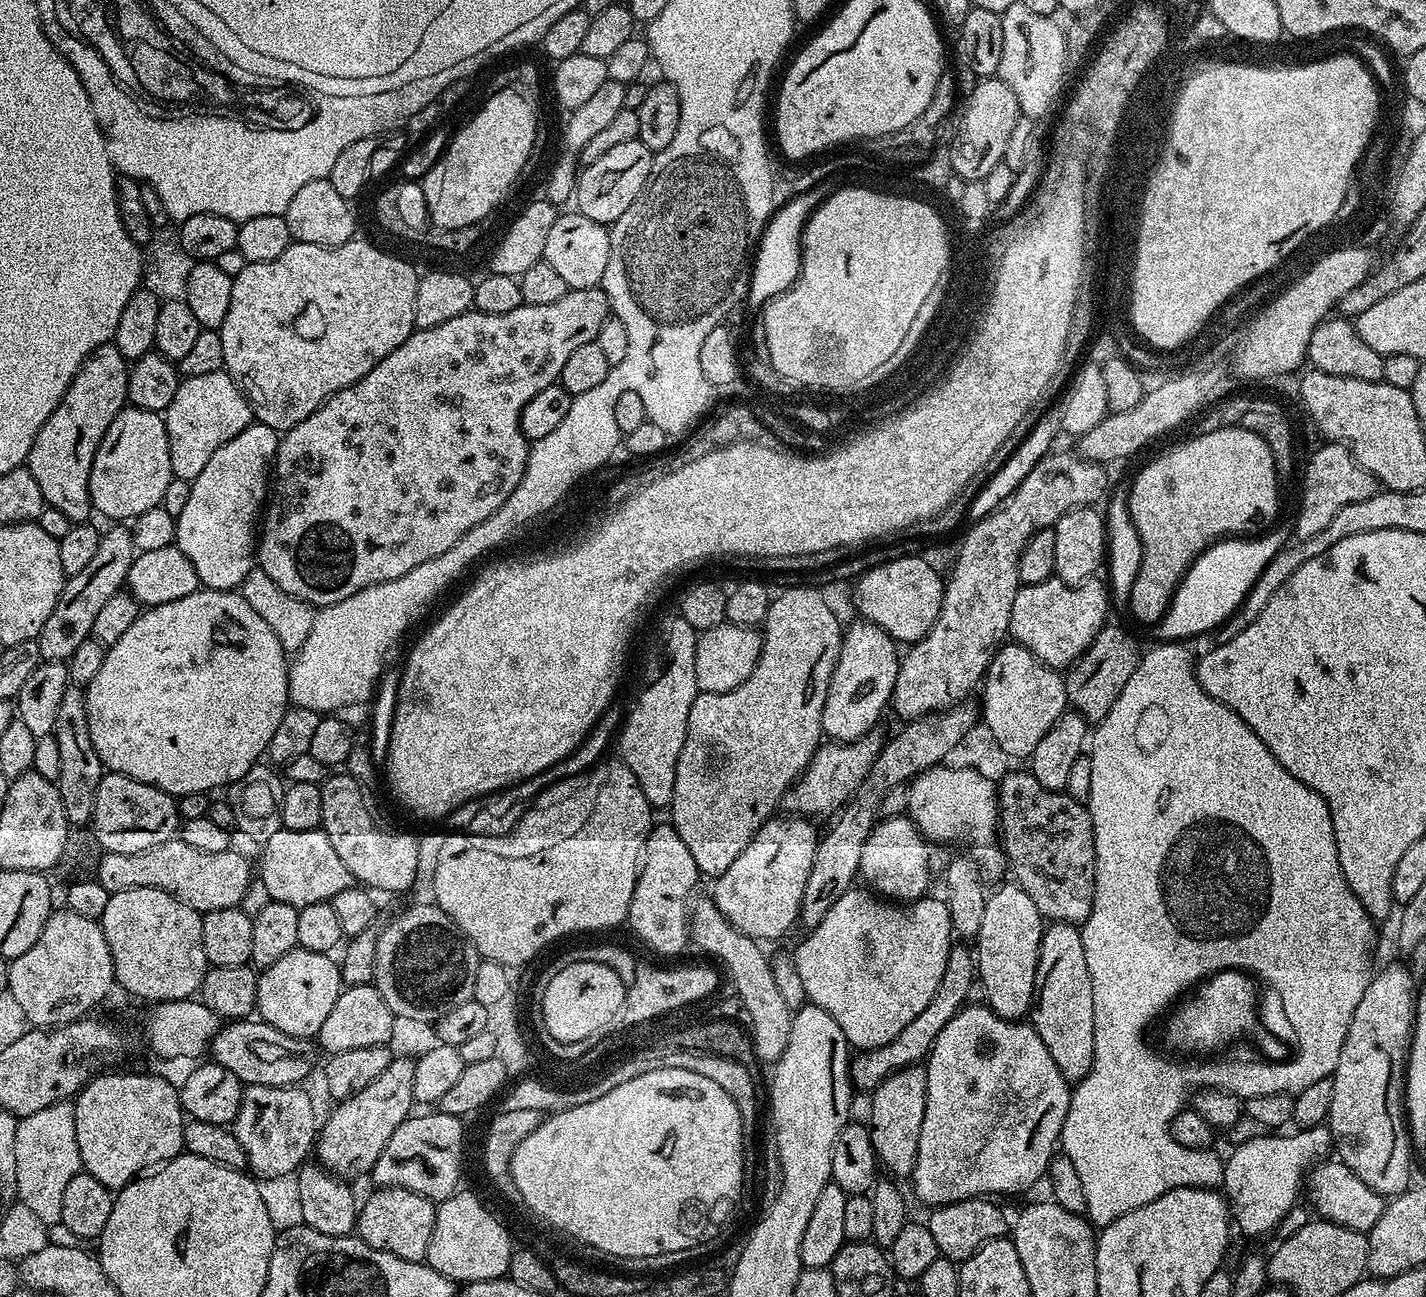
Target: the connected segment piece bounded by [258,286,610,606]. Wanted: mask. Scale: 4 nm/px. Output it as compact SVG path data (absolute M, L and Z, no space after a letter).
M597 286L595 288L571 289L565 296L558 298L558 302L549 302L546 306L530 306L522 303L518 306L518 310L510 310L507 314L486 314L485 312L469 310L458 314L458 318L450 318L450 322L442 322L442 326L416 328L410 334L410 338L406 338L406 342L402 342L402 346L398 346L398 350L386 354L386 358L382 358L382 362L378 362L378 366L374 366L374 370L370 370L370 374L363 376L351 388L338 390L338 394L334 394L322 407L314 410L310 414L310 418L302 418L302 422L298 422L298 426L294 426L289 432L280 436L280 445L274 461L274 483L270 488L270 499L267 501L266 511L262 516L262 531L258 536L258 566L260 569L266 574L270 574L270 578L274 578L274 582L278 582L278 586L282 586L282 590L286 590L286 594L294 594L298 599L305 600L313 606L323 606L342 602L346 598L350 598L350 594L358 594L358 590L363 588L369 588L382 582L390 582L394 578L402 578L402 574L410 574L410 570L414 570L414 566L422 566L422 562L426 562L430 558L438 558L438 554L446 554L446 550L450 550L454 546L454 542L458 542L458 538L462 538L474 526L478 526L486 518L490 518L490 514L494 514L494 510L498 510L498 506L502 506L502 502L506 502L506 498L510 498L510 494L514 494L514 490L522 482L522 474L526 470L530 447L530 442L524 437L520 429L520 415L526 406L526 402L530 402L530 398L534 398L534 394L546 390L546 386L559 381L562 366L566 366L566 358L570 358L570 354L574 354L574 350L578 350L578 346L593 343L598 330L602 330L602 326L608 321L609 315L608 296L603 287Z

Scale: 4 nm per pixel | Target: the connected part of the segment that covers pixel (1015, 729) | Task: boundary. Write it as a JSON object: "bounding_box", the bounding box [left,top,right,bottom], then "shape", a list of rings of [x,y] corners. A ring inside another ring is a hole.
{"bounding_box":[982,644,1069,757],"shape":[[[1001,644],[982,677],[982,724],[1009,757],[1031,757],[1034,746],[1042,742],[1046,730],[1050,730],[1050,726],[1054,726],[1069,707],[1064,681],[1065,677],[1057,669],[1046,666],[1021,644]]]}

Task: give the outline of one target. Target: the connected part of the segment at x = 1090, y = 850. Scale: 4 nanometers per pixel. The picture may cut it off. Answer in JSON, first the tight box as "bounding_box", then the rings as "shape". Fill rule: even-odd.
{"bounding_box":[998,770,1096,926],"shape":[[[1024,770],[1024,772],[1009,771],[1007,776],[999,781],[998,799],[1000,802],[998,843],[1004,853],[1006,868],[1012,871],[1011,879],[1019,884],[1022,890],[1026,890],[1026,894],[1030,894],[1034,906],[1038,906],[1038,910],[1045,921],[1083,926],[1090,918],[1090,910],[1094,906],[1094,894],[1096,893],[1096,843],[1094,842],[1092,815],[1088,813],[1087,807],[1081,801],[1069,796],[1067,791],[1055,792],[1046,786],[1042,786],[1042,782],[1038,782],[1038,778],[1032,776],[1031,771],[1028,770]]]}

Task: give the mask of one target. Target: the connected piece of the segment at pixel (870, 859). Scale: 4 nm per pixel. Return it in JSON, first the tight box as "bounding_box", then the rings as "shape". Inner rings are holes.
{"bounding_box":[859,815,932,902],"shape":[[[907,815],[889,816],[872,827],[866,846],[862,846],[859,875],[873,893],[892,902],[911,902],[925,895],[932,872],[928,869],[929,841],[916,829],[916,823]]]}

